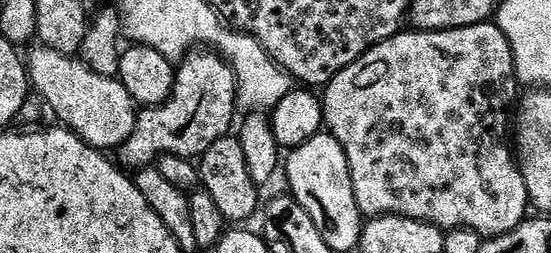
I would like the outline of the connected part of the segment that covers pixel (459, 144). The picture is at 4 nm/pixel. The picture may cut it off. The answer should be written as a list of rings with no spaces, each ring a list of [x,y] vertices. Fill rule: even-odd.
[[[492,21],[474,23],[465,27],[443,27],[440,31],[411,30],[404,31],[401,35],[392,35],[389,39],[374,44],[369,51],[362,52],[353,63],[345,62],[343,64],[345,67],[329,81],[328,88],[325,89],[324,95],[322,94],[323,126],[326,128],[327,134],[338,140],[346,153],[356,204],[362,209],[368,210],[369,207],[369,212],[372,213],[400,213],[400,197],[402,197],[403,213],[406,209],[406,197],[410,195],[406,191],[410,191],[410,189],[414,191],[414,187],[410,183],[414,183],[414,173],[418,175],[418,169],[420,169],[420,173],[428,175],[430,207],[432,207],[432,211],[438,209],[440,225],[465,225],[467,228],[481,233],[494,233],[499,229],[507,228],[513,220],[523,220],[526,215],[524,212],[524,203],[526,207],[524,178],[517,160],[514,158],[513,148],[510,146],[510,115],[507,115],[508,90],[511,89],[512,83],[514,84],[512,46],[508,44],[508,39],[499,26]]]

